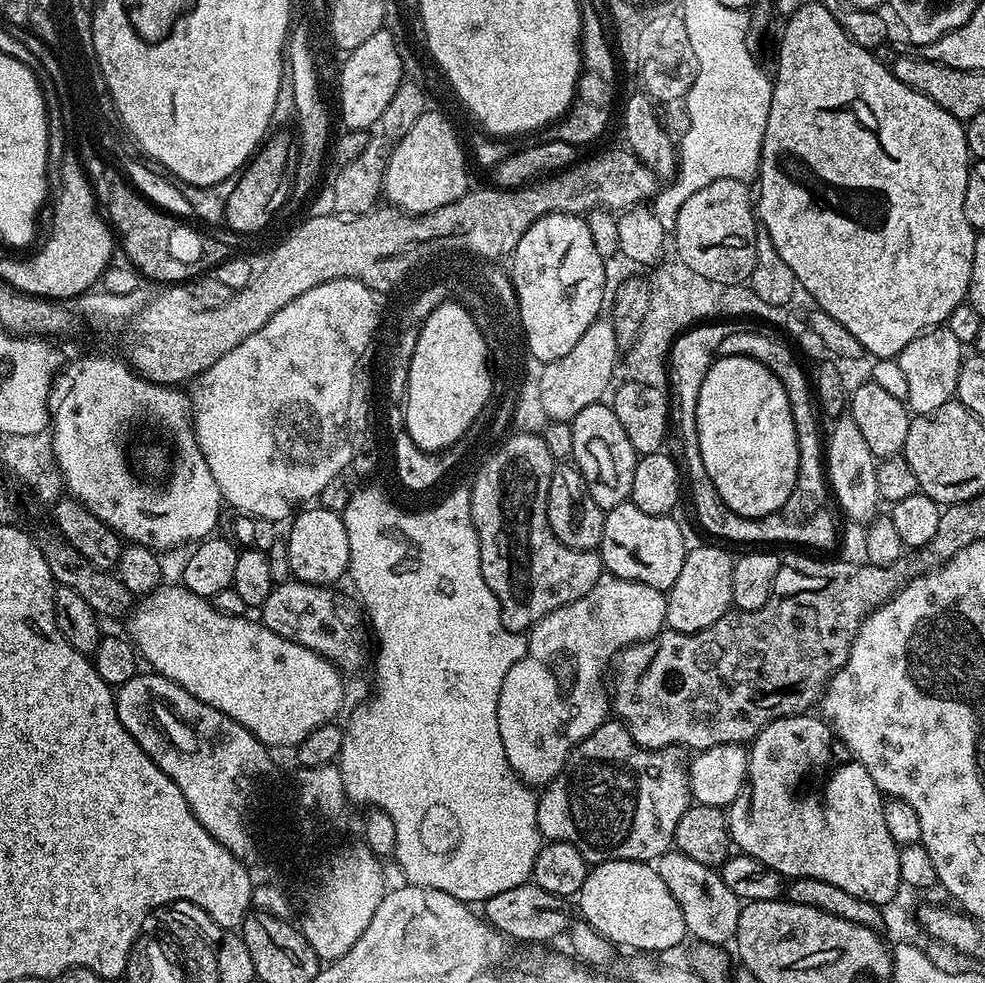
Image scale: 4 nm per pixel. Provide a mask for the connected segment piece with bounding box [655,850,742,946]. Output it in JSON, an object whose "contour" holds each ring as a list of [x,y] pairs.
{"contour":[[[675,850],[665,852],[655,869],[662,882],[666,882],[666,890],[674,894],[674,902],[678,902],[678,910],[682,910],[686,922],[686,933],[693,941],[724,946],[735,937],[742,902],[734,890],[722,882],[717,869],[694,862],[694,858],[686,858],[686,854]]]}

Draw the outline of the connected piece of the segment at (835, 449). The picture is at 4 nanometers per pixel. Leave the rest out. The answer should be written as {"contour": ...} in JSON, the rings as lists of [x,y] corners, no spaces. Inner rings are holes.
{"contour":[[[842,414],[833,421],[832,432],[825,445],[826,478],[829,482],[835,503],[847,516],[861,524],[869,523],[878,514],[882,501],[878,494],[876,457],[866,445],[858,424],[850,414]],[[839,503],[839,504],[838,504]]]}

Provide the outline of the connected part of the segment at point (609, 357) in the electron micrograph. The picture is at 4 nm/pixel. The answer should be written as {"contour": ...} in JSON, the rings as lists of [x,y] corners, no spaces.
{"contour":[[[598,318],[588,327],[586,334],[578,338],[578,343],[574,345],[574,350],[570,350],[570,354],[564,355],[562,359],[547,361],[541,367],[543,370],[538,374],[536,388],[543,415],[547,419],[569,423],[579,411],[599,403],[605,397],[603,394],[609,391],[613,383],[614,368],[616,362],[618,366],[620,358],[616,354],[616,340],[618,341],[618,329],[613,321]]]}

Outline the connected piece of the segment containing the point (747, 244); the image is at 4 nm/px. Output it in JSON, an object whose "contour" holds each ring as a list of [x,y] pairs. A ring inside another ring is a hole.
{"contour":[[[718,178],[718,182],[710,182],[710,186],[702,186],[702,190],[698,190],[694,194],[690,194],[690,198],[686,198],[686,202],[682,202],[682,210],[678,210],[678,222],[676,223],[676,231],[674,239],[676,239],[676,252],[679,263],[685,264],[690,270],[700,274],[703,278],[708,278],[712,282],[720,282],[722,284],[744,284],[751,278],[751,272],[754,270],[755,264],[755,238],[758,229],[758,217],[754,211],[754,196],[750,191],[749,185],[743,180],[735,180],[734,178]]]}

